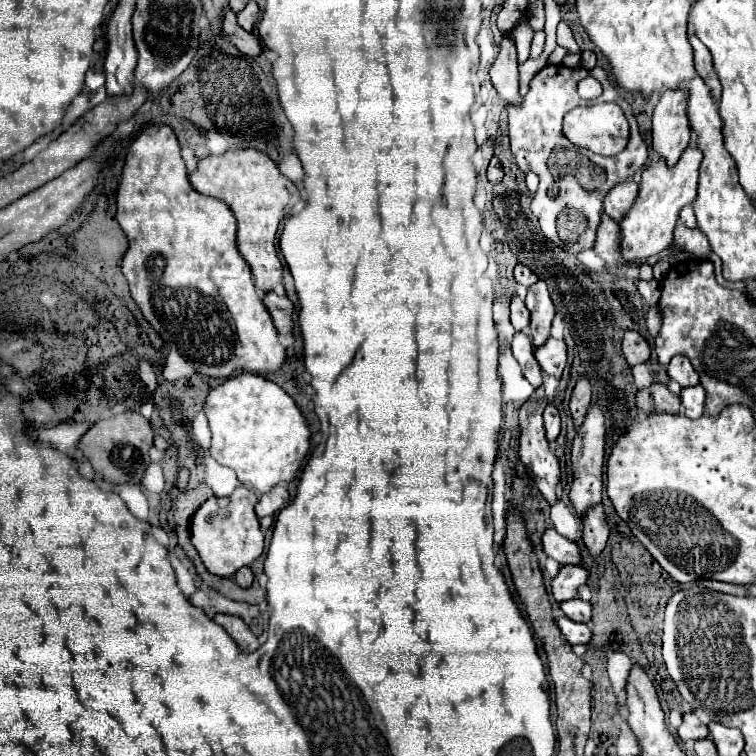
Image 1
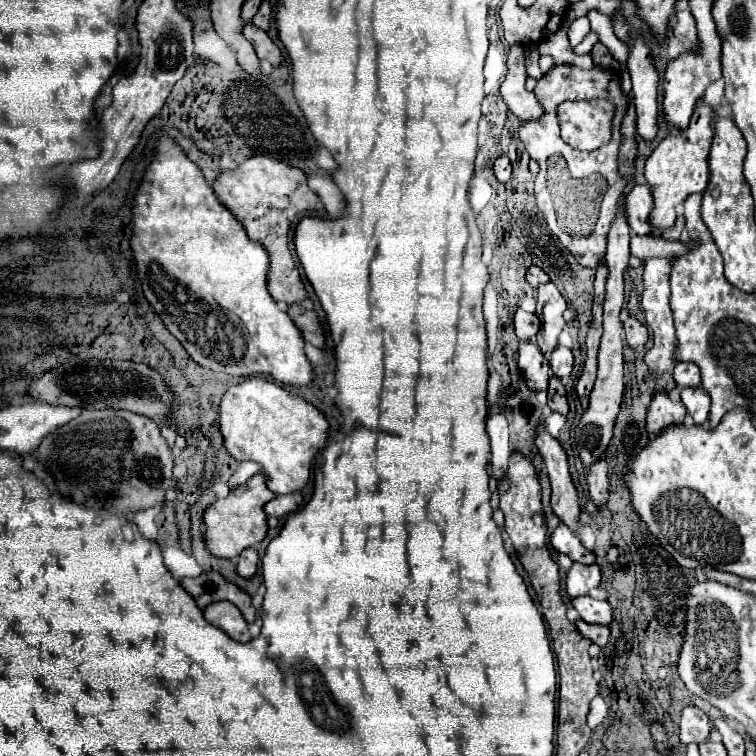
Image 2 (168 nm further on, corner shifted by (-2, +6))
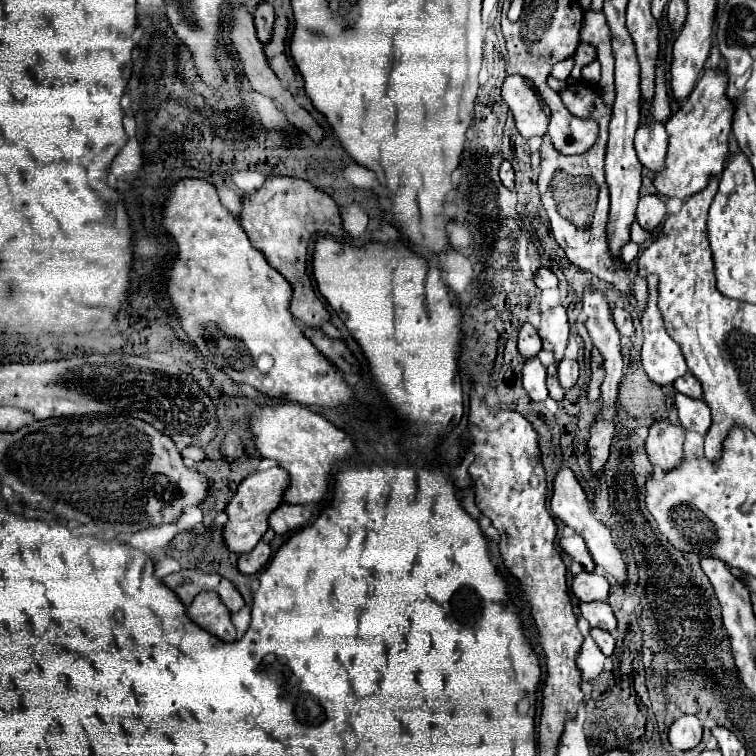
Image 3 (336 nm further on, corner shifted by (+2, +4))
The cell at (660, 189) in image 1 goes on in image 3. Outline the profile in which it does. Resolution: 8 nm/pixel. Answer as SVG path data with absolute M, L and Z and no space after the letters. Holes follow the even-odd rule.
M705 69L703 77L695 83L687 101L681 103L679 111L665 123L669 135L667 167L655 177L655 187L661 195L687 199L707 187L711 175L721 175L729 159L729 135L733 123L735 105L727 97L727 75L725 69Z

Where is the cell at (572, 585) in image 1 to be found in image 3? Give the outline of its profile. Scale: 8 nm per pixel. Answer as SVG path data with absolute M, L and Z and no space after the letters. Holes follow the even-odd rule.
M579 573L573 579L573 593L579 597L579 601L605 601L609 597L609 581L603 575L597 573Z

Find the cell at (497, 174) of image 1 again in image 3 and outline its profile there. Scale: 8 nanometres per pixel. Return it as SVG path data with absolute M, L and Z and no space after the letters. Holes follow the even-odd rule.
M503 161L501 169L499 169L499 177L501 177L501 181L503 181L503 185L507 189L513 189L515 187L515 173L513 173L513 167L511 167L509 161Z

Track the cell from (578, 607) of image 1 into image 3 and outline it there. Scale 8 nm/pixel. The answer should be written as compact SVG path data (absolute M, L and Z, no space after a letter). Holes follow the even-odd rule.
M605 601L581 603L581 615L589 621L591 627L599 627L603 631L613 631L617 627L617 619L613 615L613 609Z

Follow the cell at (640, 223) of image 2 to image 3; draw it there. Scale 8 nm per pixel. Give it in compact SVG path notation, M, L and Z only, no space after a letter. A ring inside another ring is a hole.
M645 195L639 199L637 221L645 231L657 229L665 221L665 203L657 195Z

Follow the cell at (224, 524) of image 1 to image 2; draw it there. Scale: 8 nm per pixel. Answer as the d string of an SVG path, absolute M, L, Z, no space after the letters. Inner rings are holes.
M257 473L249 481L245 481L245 485L233 489L223 499L215 499L205 509L205 515L203 515L203 523L207 527L205 545L207 545L209 553L213 553L219 559L233 559L243 551L239 555L239 563L237 563L237 573L241 577L253 577L257 571L259 555L257 555L257 551L253 551L249 547L253 547L255 543L261 543L267 535L267 517L263 513L263 505L273 497L275 495L265 485L263 473Z

